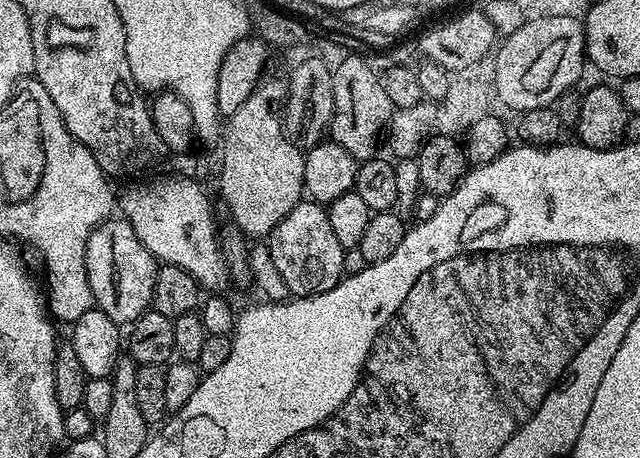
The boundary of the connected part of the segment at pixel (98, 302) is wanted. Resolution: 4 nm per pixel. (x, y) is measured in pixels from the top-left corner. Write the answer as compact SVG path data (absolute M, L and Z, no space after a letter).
M109 218L98 225L90 234L86 242L86 274L90 278L90 290L95 307L101 308L115 324L121 326L131 325L133 320L139 318L142 313L152 308L152 295L154 294L154 282L156 281L156 269L158 261L155 256L146 250L146 246L134 234L132 225L123 218Z

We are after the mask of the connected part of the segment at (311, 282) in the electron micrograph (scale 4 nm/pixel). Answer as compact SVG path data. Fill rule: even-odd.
M296 204L294 210L290 210L290 214L286 214L286 218L282 218L282 222L278 222L276 229L267 237L266 245L273 264L278 266L282 281L286 282L293 297L317 296L329 292L345 275L345 248L340 245L334 229L330 227L328 209L323 204Z

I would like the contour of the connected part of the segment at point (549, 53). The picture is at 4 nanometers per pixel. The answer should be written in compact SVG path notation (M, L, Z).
M537 15L537 20L525 19L518 30L503 37L494 52L496 86L494 96L516 114L535 108L546 108L564 92L575 89L586 68L584 25L575 16Z

